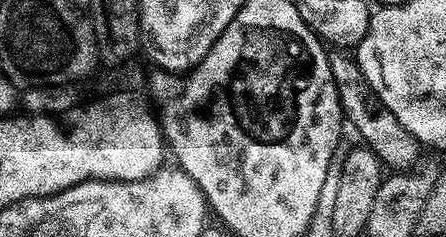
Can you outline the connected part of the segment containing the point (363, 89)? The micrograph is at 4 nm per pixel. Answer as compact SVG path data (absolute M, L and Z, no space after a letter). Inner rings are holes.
M334 51L329 54L332 79L336 83L338 98L342 104L343 118L362 136L361 144L378 155L383 166L390 171L410 171L419 164L418 140L411 133L404 131L400 119L392 115L382 105L382 101L370 89L368 79L360 71L357 60L349 52ZM415 164L415 165L414 165Z

